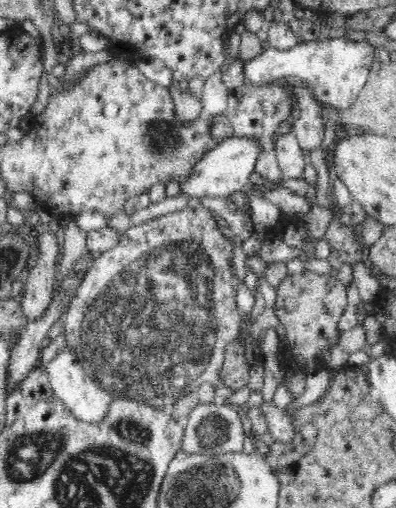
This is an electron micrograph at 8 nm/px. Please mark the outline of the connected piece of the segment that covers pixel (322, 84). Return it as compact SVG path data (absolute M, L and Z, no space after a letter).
M344 37L316 39L286 51L274 47L262 49L258 56L242 63L242 74L245 84L253 87L290 78L301 80L321 104L343 109L351 105L366 82L367 74L375 64L375 51L366 40L354 41Z

